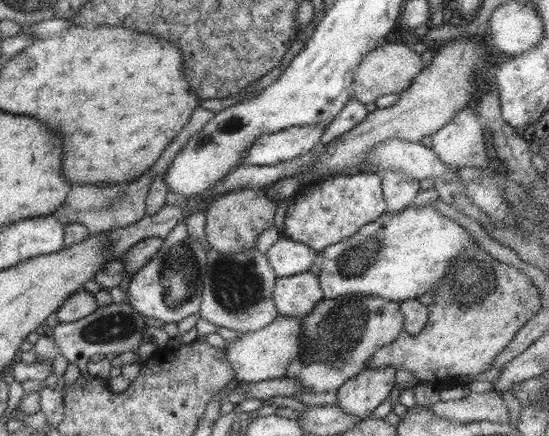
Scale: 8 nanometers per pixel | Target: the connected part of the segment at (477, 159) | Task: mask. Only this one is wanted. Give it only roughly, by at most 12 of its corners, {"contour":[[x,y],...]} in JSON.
{"contour":[[475,107],[459,111],[430,135],[452,171],[499,167],[488,157]]}

